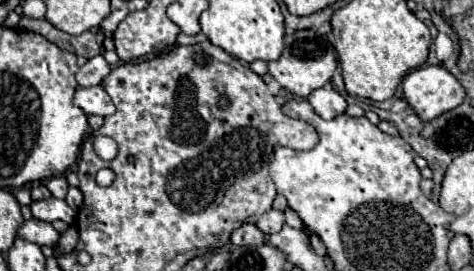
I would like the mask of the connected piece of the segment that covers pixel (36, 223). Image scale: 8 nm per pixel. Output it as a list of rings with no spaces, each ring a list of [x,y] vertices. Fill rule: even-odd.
[[[31,219],[31,221],[25,221],[17,235],[29,243],[35,243],[35,245],[47,245],[47,247],[53,247],[57,241],[59,241],[59,233],[53,229],[51,223],[45,223],[45,221],[39,221],[39,219]]]

